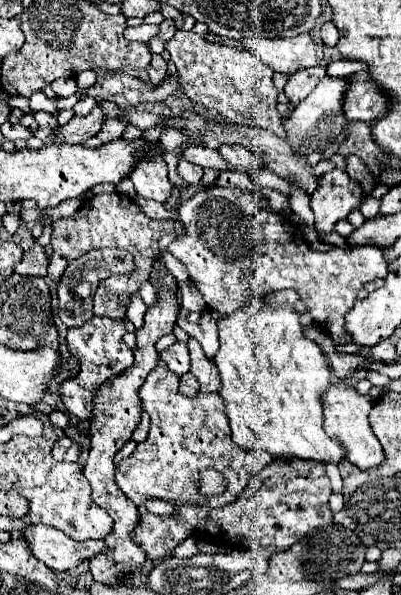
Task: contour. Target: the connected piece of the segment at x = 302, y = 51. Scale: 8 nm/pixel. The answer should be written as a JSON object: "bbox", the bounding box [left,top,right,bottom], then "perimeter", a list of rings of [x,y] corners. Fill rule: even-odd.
{"bbox":[242,34,318,74],"perimeter":[[[300,34],[294,38],[248,38],[242,40],[244,48],[254,52],[262,62],[266,62],[274,72],[280,74],[296,74],[296,70],[304,70],[308,66],[318,66],[316,44],[310,34]]]}

